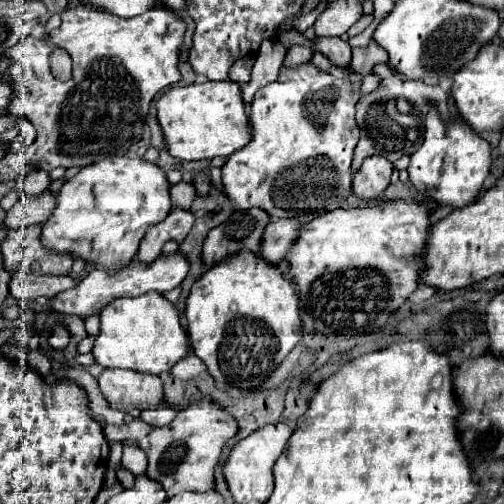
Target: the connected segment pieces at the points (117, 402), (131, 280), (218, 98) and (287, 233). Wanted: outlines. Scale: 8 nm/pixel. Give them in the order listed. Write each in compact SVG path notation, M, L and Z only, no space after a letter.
M103 369L99 389L111 409L131 411L157 407L163 403L163 383L157 375L123 371L123 369Z
M181 253L159 255L153 265L143 265L143 263L139 263L135 259L125 269L121 269L119 273L113 273L113 275L107 275L107 271L93 269L85 279L81 279L81 283L77 287L59 293L57 297L51 299L49 305L51 305L51 311L55 311L55 313L77 315L77 317L85 319L89 315L99 313L101 307L105 307L113 299L119 299L119 297L139 297L139 295L145 295L149 291L165 293L169 289L175 289L175 287L181 285L181 281L185 279L187 271L189 271L189 263L187 263L187 259Z
M207 81L201 85L175 85L165 91L157 101L157 121L161 125L169 155L183 161L199 161L213 159L217 155L229 157L237 149L241 149L247 141L251 141L251 125L245 113L245 103L241 99L241 89L233 81Z
M297 219L271 221L263 231L259 257L271 265L279 265L285 259L287 251L291 249L299 229L301 229L301 223Z

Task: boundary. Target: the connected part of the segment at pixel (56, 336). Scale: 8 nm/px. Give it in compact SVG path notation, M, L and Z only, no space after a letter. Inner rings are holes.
M57 325L57 327L53 329L53 333L49 335L47 343L49 343L53 349L63 349L63 347L67 347L67 343L69 343L69 333L65 331L63 325Z

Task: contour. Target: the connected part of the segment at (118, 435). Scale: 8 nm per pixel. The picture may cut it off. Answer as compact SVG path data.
M201 399L187 409L177 411L175 419L167 427L149 427L145 421L133 419L123 425L107 425L103 431L109 441L133 439L147 453L147 475L161 483L167 497L173 497L179 491L203 493L213 489L213 469L219 461L223 445L237 433L237 421L217 403Z

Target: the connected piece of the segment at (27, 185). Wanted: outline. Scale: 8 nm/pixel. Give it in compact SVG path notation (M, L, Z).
M37 169L29 172L26 176L23 191L28 195L38 196L48 188L50 183L49 173Z

